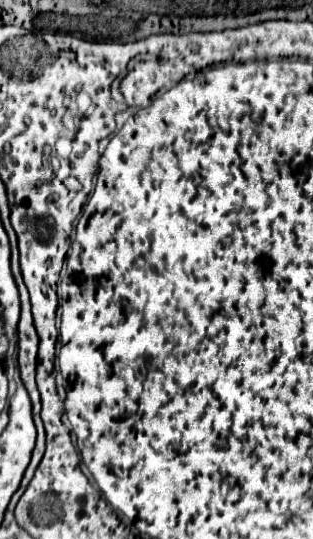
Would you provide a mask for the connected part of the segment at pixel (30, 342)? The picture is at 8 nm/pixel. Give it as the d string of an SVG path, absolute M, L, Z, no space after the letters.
M21 291L21 319L17 325L17 335L19 335L19 373L21 381L33 401L33 413L39 413L39 391L35 385L35 359L37 359L37 331L33 327L33 317L31 317L31 303L29 295Z

